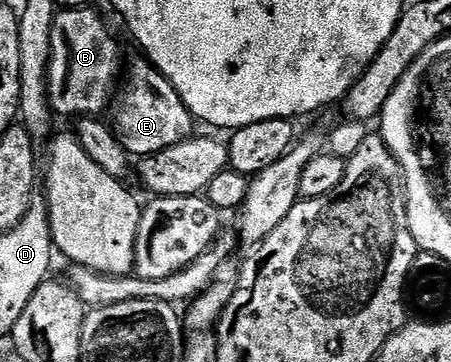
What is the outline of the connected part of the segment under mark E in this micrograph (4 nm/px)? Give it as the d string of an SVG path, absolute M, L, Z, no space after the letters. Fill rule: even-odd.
M138 56L131 66L129 63L125 67L124 81L112 102L113 110L114 135L130 156L155 154L172 144L180 144L195 133L196 119L176 92L176 88L142 56ZM125 78L126 83L124 83Z

